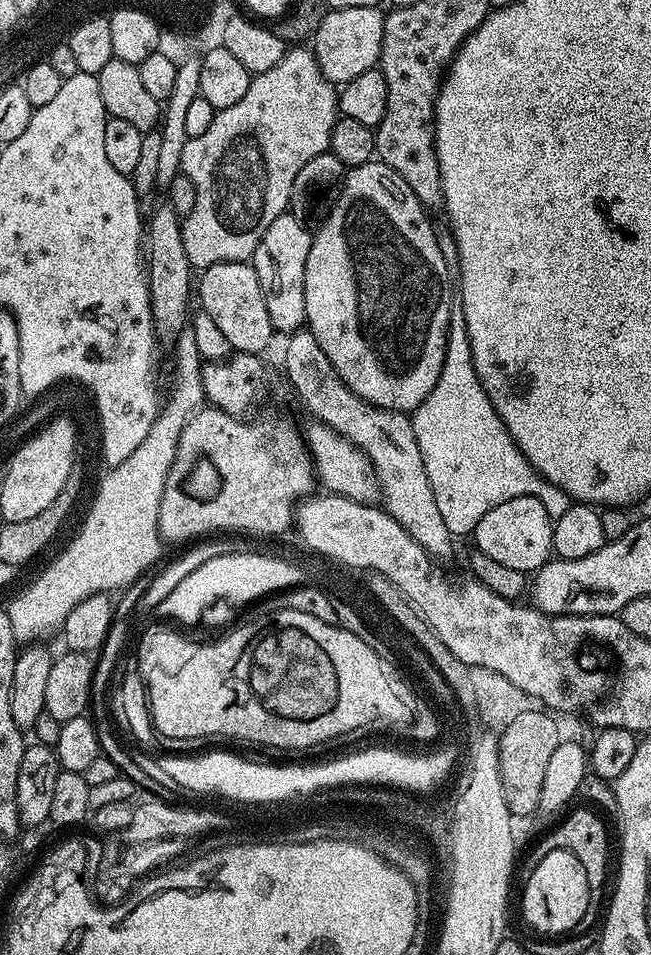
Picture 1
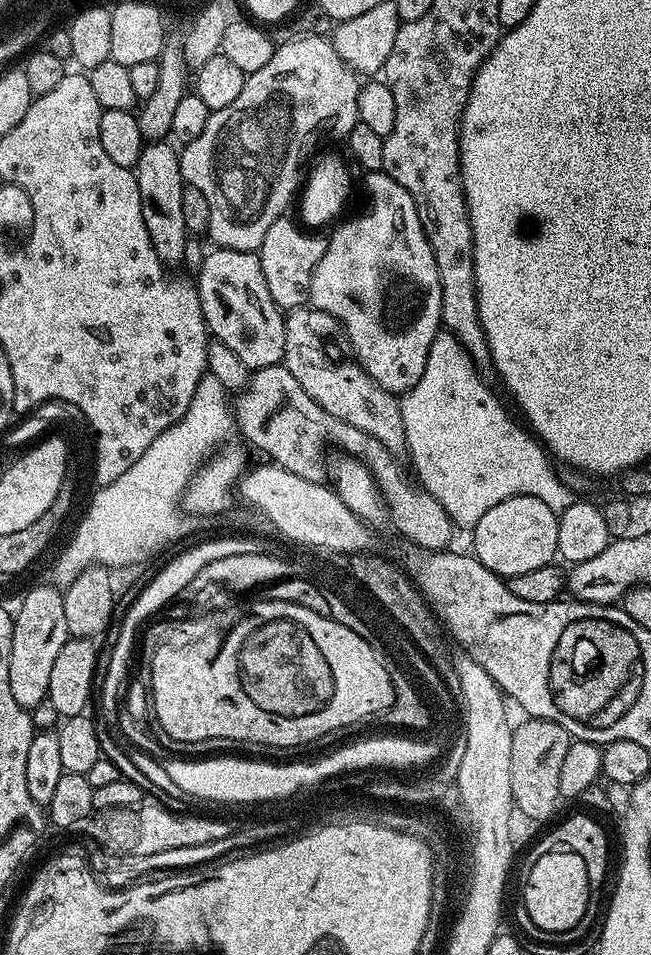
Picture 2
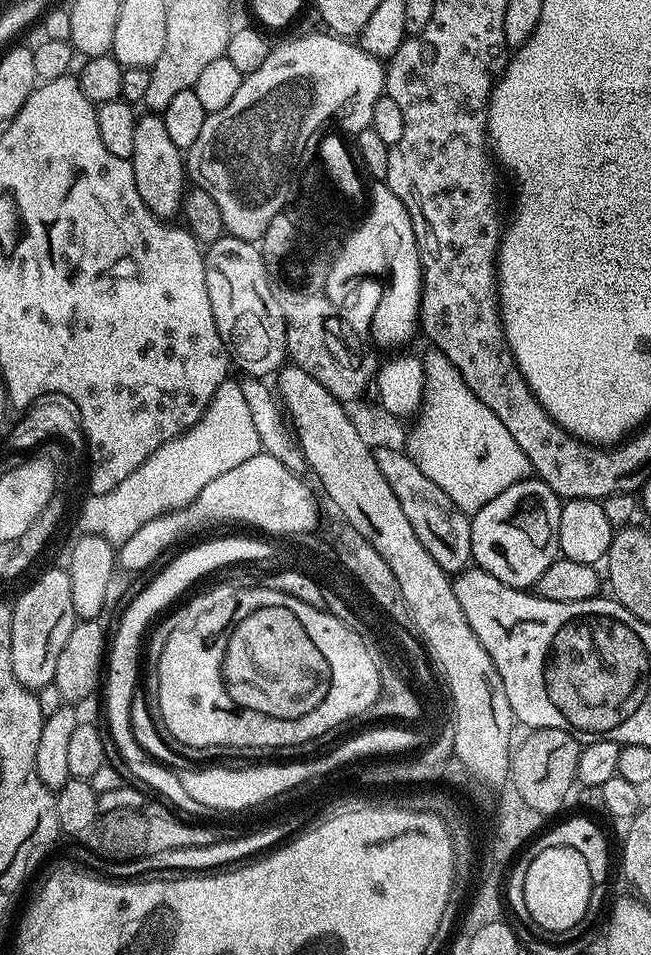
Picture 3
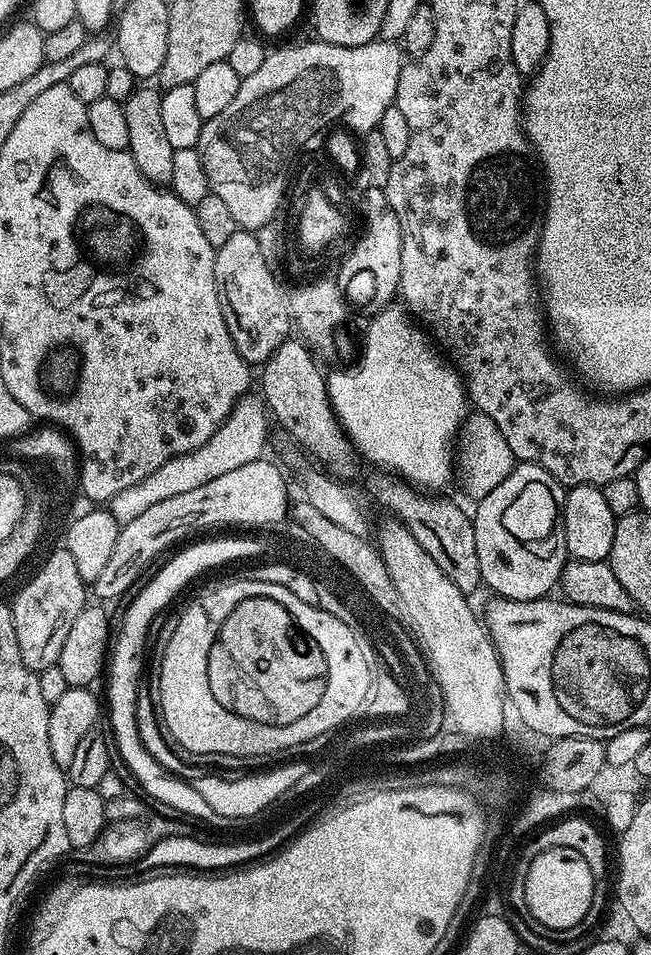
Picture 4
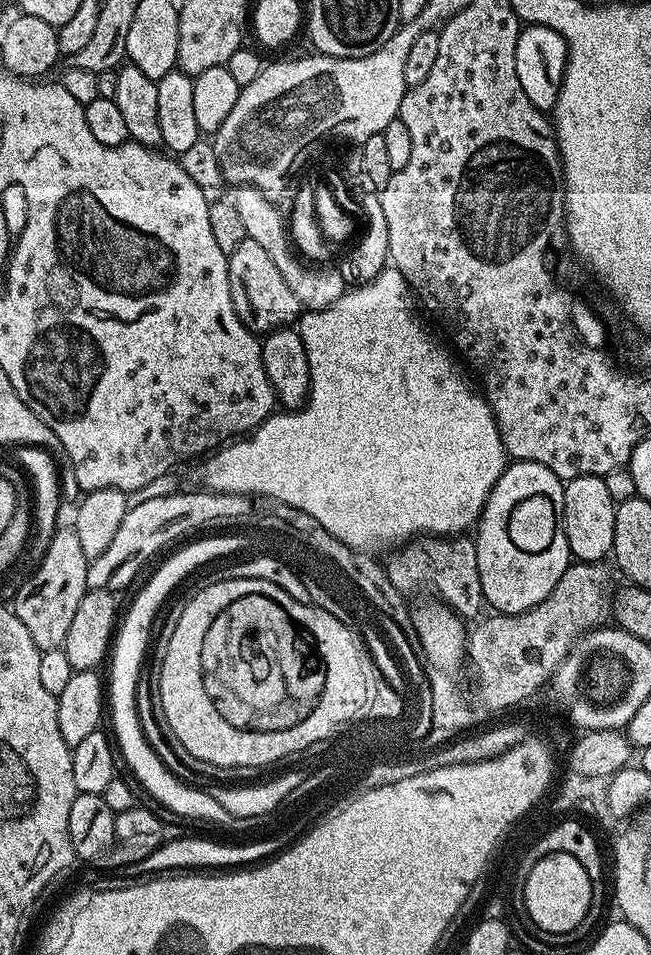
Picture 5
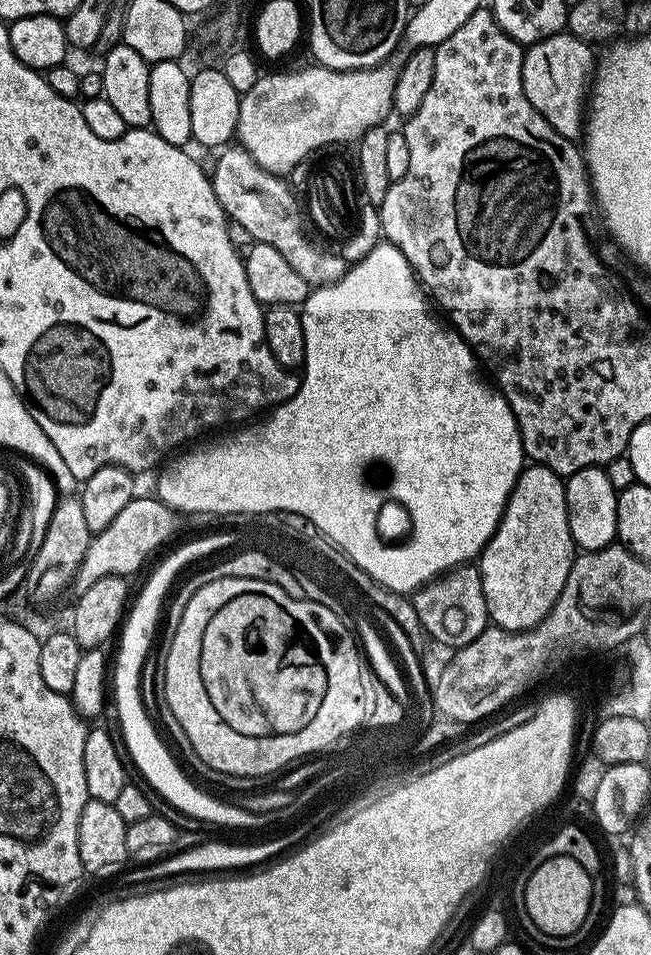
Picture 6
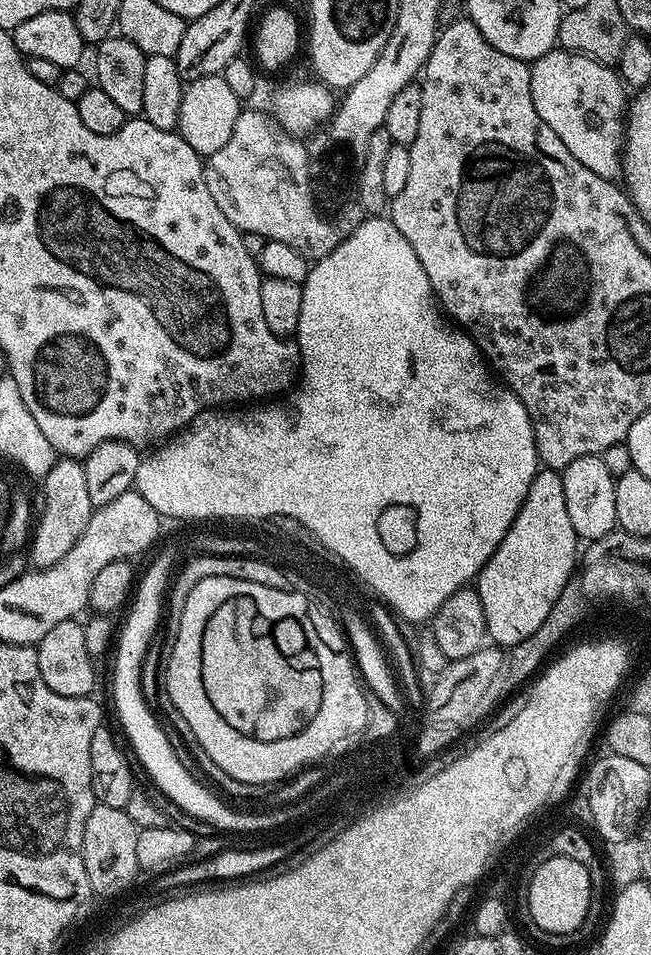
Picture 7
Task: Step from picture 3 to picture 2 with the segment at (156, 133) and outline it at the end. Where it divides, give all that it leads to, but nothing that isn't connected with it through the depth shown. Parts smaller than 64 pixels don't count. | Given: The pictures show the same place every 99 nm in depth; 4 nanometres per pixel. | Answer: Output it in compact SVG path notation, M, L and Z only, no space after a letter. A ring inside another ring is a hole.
M168 142L145 143L134 171L142 202L142 222L146 222L146 234L150 234L158 258L168 266L182 263L190 234L182 215L182 194L186 185L180 169L180 152Z

